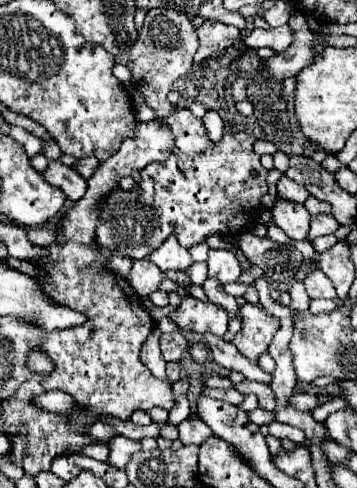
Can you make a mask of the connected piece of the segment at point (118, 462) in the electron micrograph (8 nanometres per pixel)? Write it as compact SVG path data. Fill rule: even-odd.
M113 436L109 442L109 458L107 458L107 464L111 468L117 468L117 470L123 470L127 466L127 462L131 460L131 456L141 450L141 444L139 442L133 442L129 438L123 438L123 436Z

